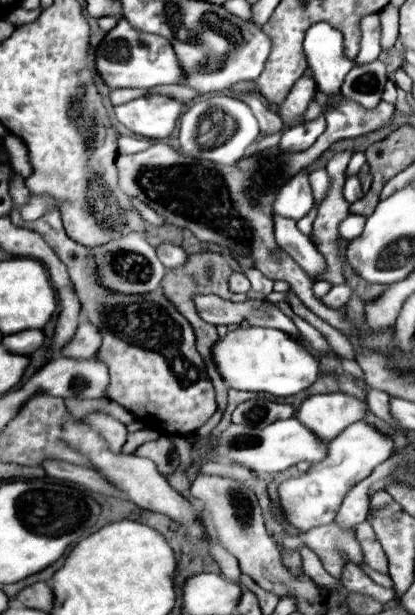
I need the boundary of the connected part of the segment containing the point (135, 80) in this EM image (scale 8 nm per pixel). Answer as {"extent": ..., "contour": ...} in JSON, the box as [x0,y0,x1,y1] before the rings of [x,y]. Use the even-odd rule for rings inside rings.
{"extent":[95,18,183,88],"contour":[[[121,18],[117,26],[105,34],[103,42],[95,50],[95,66],[105,86],[115,88],[153,88],[159,84],[181,84],[183,70],[171,44],[157,34],[143,34]]]}

